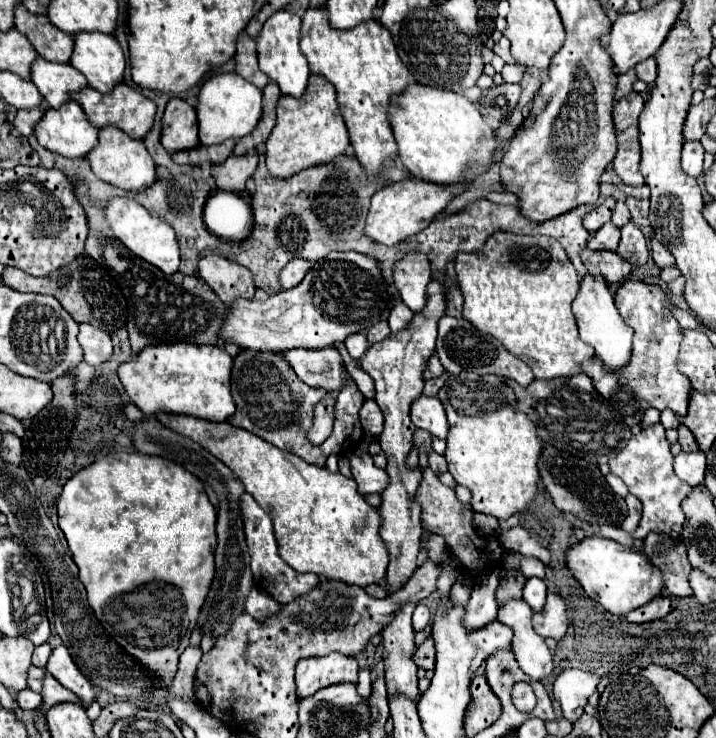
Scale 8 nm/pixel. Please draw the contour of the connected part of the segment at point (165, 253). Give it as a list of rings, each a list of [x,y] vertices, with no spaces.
[[[111,198],[105,204],[105,220],[109,222],[115,238],[131,250],[135,256],[143,258],[145,262],[157,266],[165,274],[175,274],[179,268],[179,246],[175,232],[169,224],[161,222],[157,216],[151,216],[139,202],[131,198]]]

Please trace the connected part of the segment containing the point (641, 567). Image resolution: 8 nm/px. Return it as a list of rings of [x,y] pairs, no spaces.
[[[591,536],[575,544],[567,552],[567,566],[583,586],[587,596],[595,598],[607,612],[613,612],[617,616],[625,616],[627,612],[645,606],[665,590],[661,570],[653,566],[645,554],[601,536]]]

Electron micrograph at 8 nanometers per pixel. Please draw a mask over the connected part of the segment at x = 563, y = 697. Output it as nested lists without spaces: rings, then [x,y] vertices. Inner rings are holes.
[[[567,668],[557,676],[553,684],[553,696],[559,700],[563,716],[569,722],[581,718],[583,708],[587,706],[587,698],[597,690],[599,680],[601,678],[597,674],[579,668]]]

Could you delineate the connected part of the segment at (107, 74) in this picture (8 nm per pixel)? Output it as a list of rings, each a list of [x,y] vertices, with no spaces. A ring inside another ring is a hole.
[[[81,32],[75,36],[75,50],[71,64],[85,74],[91,88],[109,94],[123,82],[125,56],[115,36],[101,36],[101,32]]]

